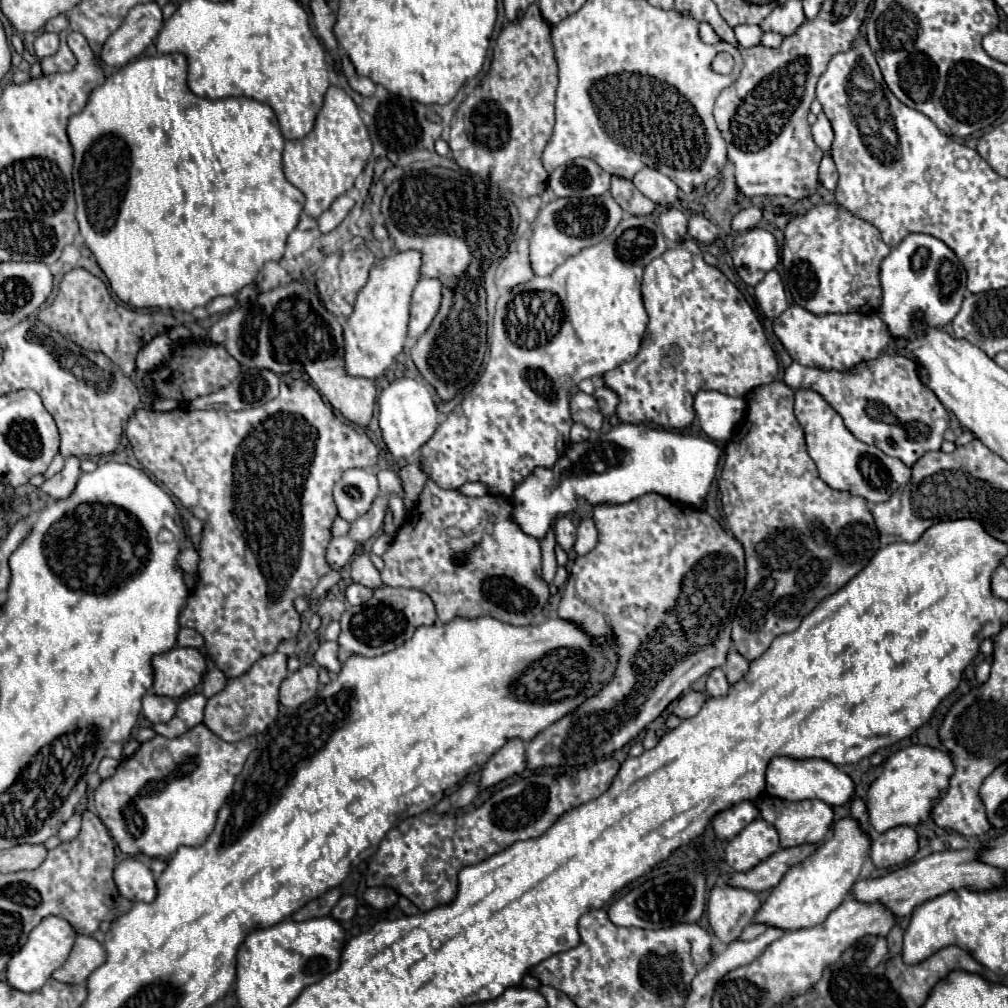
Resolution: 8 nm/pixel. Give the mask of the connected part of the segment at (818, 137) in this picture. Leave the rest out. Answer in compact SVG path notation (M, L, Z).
M821 113L817 123L813 125L813 139L815 143L821 147L821 151L831 151L831 143L833 143L833 129L831 123L827 121L827 117Z

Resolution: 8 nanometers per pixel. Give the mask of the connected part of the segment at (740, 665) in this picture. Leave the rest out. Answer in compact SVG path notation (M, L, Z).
M731 651L727 655L727 663L723 665L723 669L725 669L727 681L735 683L735 681L739 681L749 671L749 661L743 655L739 655L737 651Z

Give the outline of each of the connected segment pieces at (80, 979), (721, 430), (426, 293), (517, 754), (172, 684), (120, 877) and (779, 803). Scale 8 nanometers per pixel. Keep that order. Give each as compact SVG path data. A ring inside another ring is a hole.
M79 935L69 959L53 973L53 979L61 983L85 983L87 977L105 963L107 953L101 943L89 935Z
M699 391L695 395L695 413L709 439L725 443L735 427L745 419L747 403L743 397L731 397L719 391Z
M421 277L411 299L411 319L409 319L409 337L419 337L427 331L429 323L439 311L441 305L441 281Z
M509 739L505 747L501 747L483 767L481 773L481 789L487 789L507 777L523 773L527 767L525 757L525 741L523 739Z
M175 647L163 655L153 657L153 671L153 693L177 699L201 683L207 671L207 661L199 649Z
M136 857L123 859L113 871L119 895L131 901L153 901L157 887L151 869Z
M761 795L757 799L757 805L761 811L761 817L777 829L779 839L781 839L781 847L797 847L803 843L821 843L833 823L833 809L819 799L791 803L791 801L779 799L779 797Z

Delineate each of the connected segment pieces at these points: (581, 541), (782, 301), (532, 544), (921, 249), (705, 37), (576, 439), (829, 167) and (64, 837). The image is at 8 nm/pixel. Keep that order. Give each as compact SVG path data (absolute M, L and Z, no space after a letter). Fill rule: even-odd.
M583 519L577 527L577 541L575 541L575 551L579 555L585 555L589 553L595 545L597 545L597 527L595 527L595 521L593 519Z
M769 271L765 279L754 288L754 297L761 313L774 320L787 309L787 297L777 271Z
M429 479L417 507L411 509L407 521L383 553L383 583L425 591L433 599L441 623L449 623L455 617L493 617L511 625L529 625L545 607L549 587L541 577L539 541L525 535L509 519L511 515L513 503L503 495L467 497L459 491L441 489ZM463 499L475 499L475 515L465 515L465 505L455 505ZM451 525L467 531L467 535L461 539L449 537L447 527Z
M925 233L907 235L897 247L891 249L889 257L881 263L881 287L883 303L877 311L879 317L887 323L893 337L907 337L907 313L923 311L929 325L943 327L959 311L963 303L967 273L957 259L957 255L937 237ZM913 257L921 257L921 267L913 267Z
M701 23L699 25L699 37L703 43L719 43L719 35L713 31L713 27L709 23Z
M575 423L575 425L571 427L571 443L581 443L581 441L585 441L585 439L589 439L589 437L591 437L591 433L589 433L589 429L587 429L585 425Z
M823 155L823 159L821 159L821 165L819 165L819 181L821 181L821 185L825 187L825 189L829 189L829 191L835 191L835 187L837 187L837 169L835 169L835 163L833 163L833 159L829 157L829 155Z
M73 815L73 817L59 829L57 837L59 837L61 841L73 841L73 839L79 835L79 829L81 829L81 817Z

